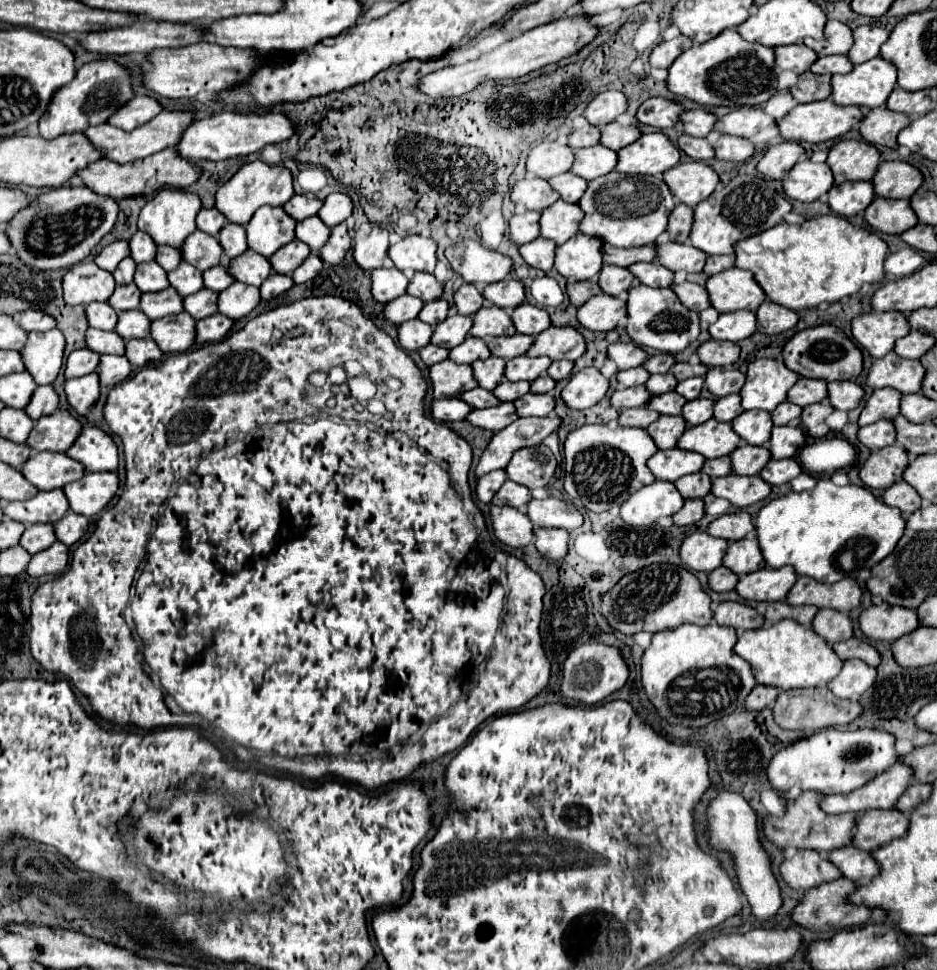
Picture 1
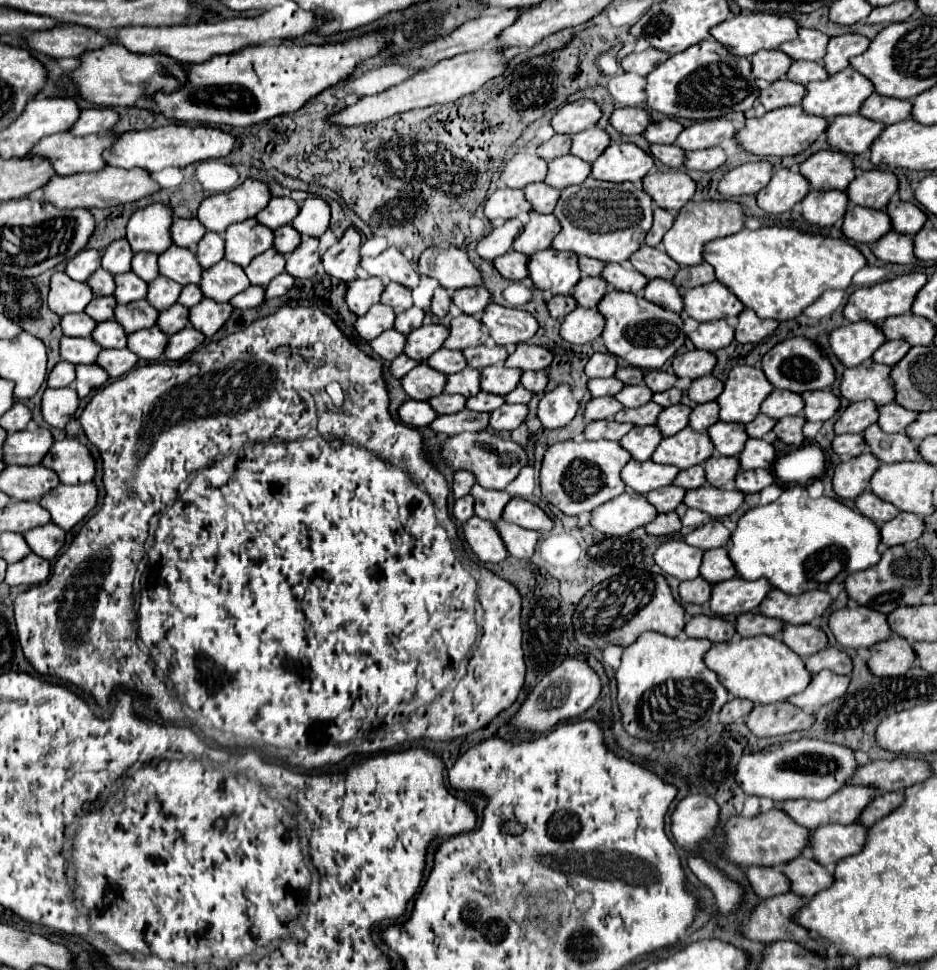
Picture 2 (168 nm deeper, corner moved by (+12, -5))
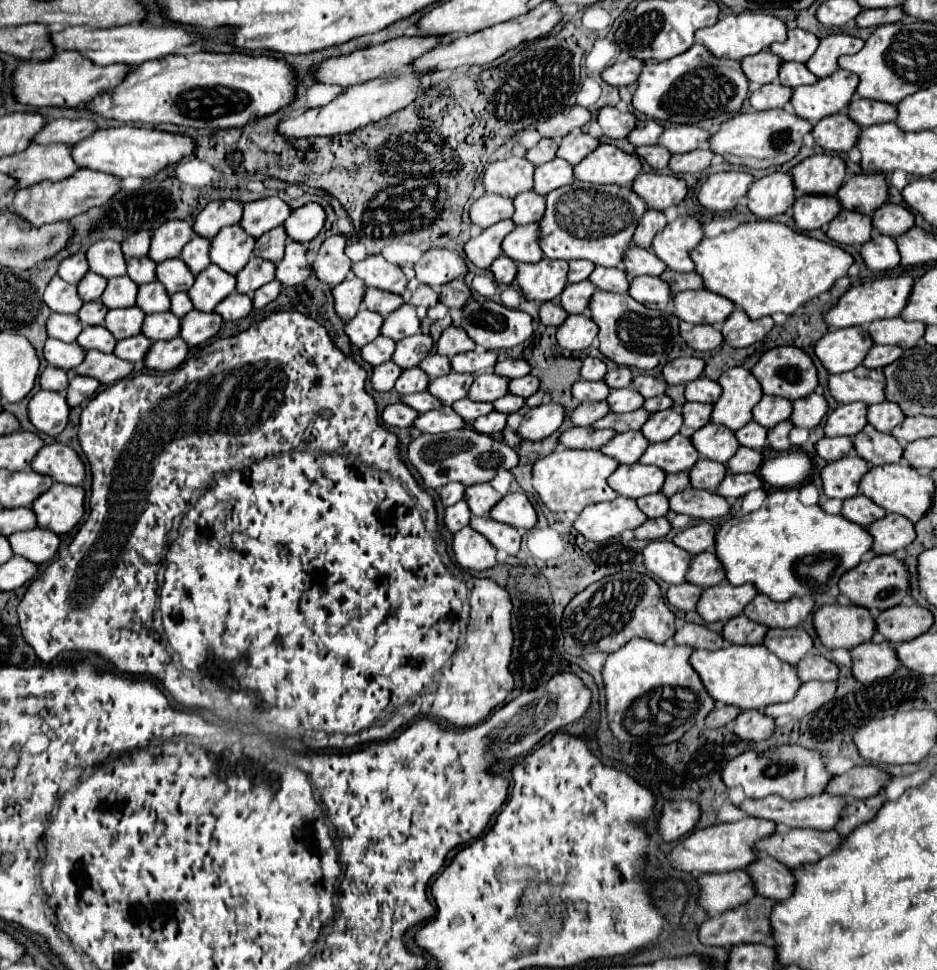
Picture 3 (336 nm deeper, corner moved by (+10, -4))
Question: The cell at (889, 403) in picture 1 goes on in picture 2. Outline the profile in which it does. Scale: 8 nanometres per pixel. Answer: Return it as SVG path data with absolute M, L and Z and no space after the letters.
M863 400L863 402L853 402L849 408L841 414L841 418L835 422L833 430L835 434L861 434L867 426L877 422L877 406L875 402Z

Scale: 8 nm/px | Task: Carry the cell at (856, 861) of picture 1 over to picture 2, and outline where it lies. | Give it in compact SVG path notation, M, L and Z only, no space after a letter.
M797 856L793 862L783 864L781 872L791 884L791 892L803 898L809 898L829 886L829 870L821 864L815 864L809 856Z

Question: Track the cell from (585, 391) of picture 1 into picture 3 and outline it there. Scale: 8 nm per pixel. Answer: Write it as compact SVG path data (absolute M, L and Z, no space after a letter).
M559 403L529 409L519 425L519 435L529 441L541 441L555 433L565 419L565 407Z

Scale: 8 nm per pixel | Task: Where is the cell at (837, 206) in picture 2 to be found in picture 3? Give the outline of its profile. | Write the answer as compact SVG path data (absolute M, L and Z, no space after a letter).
M801 195L795 199L795 223L799 229L819 229L831 223L841 211L839 199L833 195Z

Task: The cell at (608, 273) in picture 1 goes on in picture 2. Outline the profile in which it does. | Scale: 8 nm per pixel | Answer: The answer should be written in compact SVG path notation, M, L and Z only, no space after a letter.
M581 278L573 288L571 296L577 300L577 306L597 308L597 302L605 296L605 292L607 282L603 278Z

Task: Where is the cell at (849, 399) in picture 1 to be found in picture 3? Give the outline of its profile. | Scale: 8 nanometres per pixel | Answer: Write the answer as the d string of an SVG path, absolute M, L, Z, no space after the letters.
M811 393L803 399L793 401L793 415L791 421L795 427L807 427L813 429L821 423L821 419L827 415L829 411L829 403L823 395Z

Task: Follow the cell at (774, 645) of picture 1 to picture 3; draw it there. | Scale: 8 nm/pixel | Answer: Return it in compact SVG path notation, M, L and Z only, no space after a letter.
M727 645L719 651L695 651L691 665L699 673L705 689L717 703L737 705L739 709L765 709L771 703L791 701L801 683L793 665L779 661L765 645Z

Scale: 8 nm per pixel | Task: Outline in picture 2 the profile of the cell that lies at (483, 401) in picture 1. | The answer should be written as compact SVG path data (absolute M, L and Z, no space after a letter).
M439 394L439 396L433 396L427 400L431 404L431 408L437 412L437 414L453 414L461 408L465 408L465 398L461 398L459 394Z

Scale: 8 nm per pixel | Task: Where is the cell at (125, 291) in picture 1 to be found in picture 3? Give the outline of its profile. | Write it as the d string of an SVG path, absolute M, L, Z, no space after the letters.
M93 301L93 303L85 303L77 315L83 325L103 325L103 317L107 315L107 311L109 309L101 305L101 301Z

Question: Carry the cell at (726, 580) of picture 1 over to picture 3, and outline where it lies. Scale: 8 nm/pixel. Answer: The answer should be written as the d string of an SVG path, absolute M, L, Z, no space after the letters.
M681 583L681 585L669 587L667 601L681 611L693 611L701 593L703 593L703 587L691 585L691 583Z

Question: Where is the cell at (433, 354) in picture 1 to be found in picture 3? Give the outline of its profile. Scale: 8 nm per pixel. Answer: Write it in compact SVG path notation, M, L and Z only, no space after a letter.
M387 361L387 363L379 365L379 367L375 367L373 369L373 377L371 377L373 389L375 391L389 391L389 389L393 389L395 381L399 379L399 375L401 375L401 369L393 361Z

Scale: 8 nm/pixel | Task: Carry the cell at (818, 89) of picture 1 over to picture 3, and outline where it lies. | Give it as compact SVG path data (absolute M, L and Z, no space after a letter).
M769 83L769 85L763 85L759 91L751 93L749 103L757 111L765 111L765 109L773 109L773 107L785 107L791 101L791 93L793 93L793 89L787 89L785 85Z

